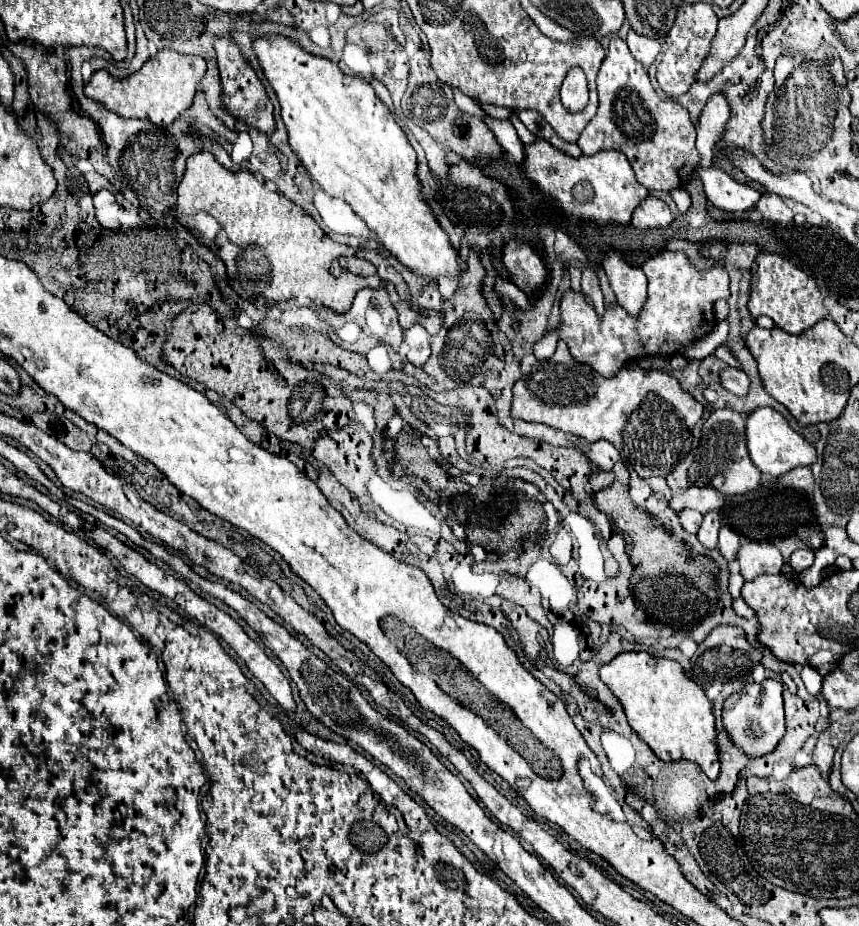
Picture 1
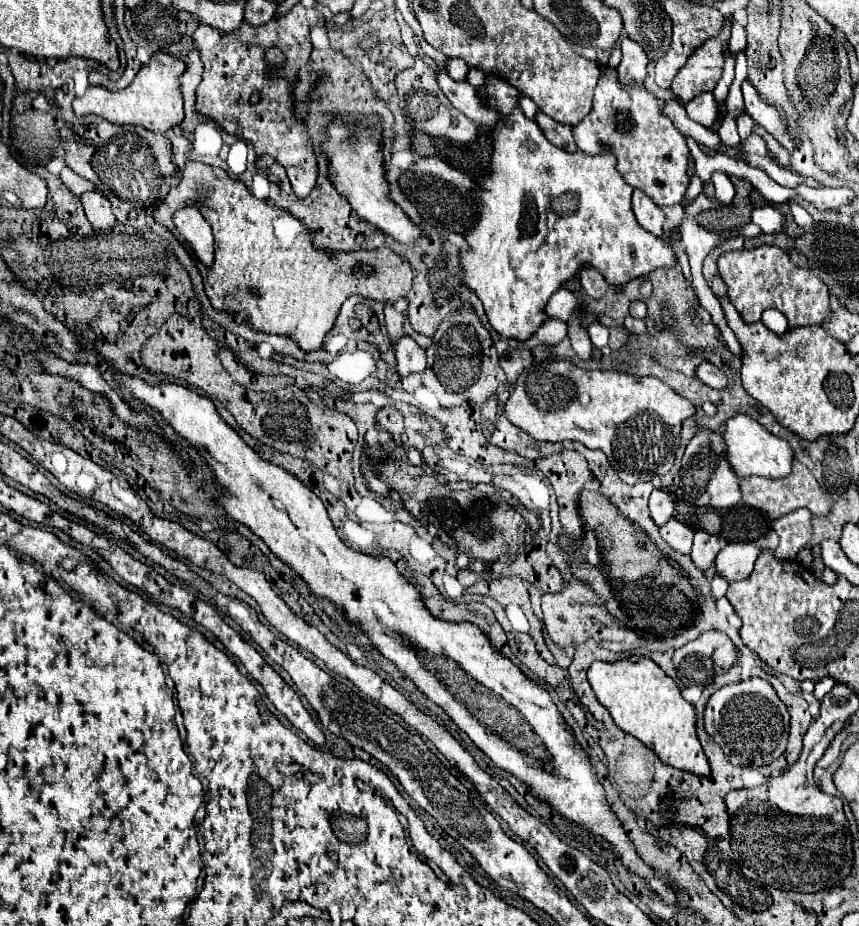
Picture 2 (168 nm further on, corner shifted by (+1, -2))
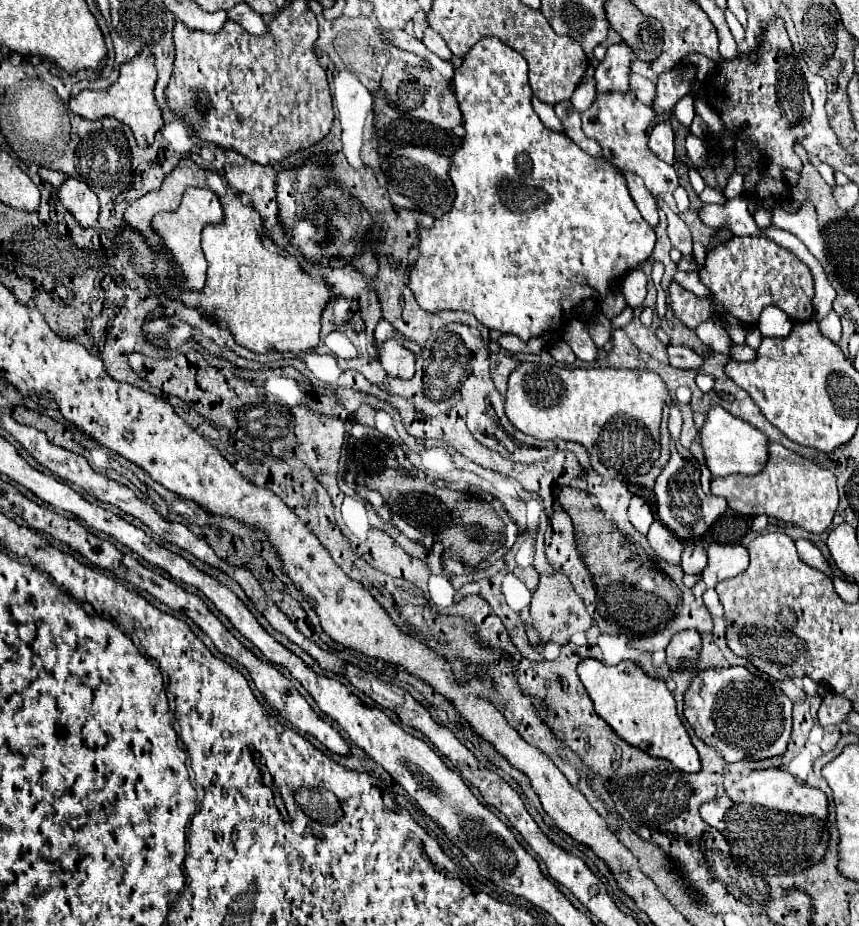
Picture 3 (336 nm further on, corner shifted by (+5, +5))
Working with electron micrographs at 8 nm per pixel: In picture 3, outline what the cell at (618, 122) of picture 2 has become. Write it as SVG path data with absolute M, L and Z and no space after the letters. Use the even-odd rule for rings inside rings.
M614 92L614 94L598 94L592 106L582 114L582 130L588 138L596 140L602 148L602 156L620 170L638 174L646 188L654 194L674 192L678 188L678 176L674 166L660 160L648 148L648 128L656 122L656 112L650 106L638 102L636 94L632 92Z

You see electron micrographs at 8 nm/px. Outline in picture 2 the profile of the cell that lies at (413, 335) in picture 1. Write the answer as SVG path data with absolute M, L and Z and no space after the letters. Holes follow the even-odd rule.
M402 337L394 343L396 371L400 377L410 373L422 373L426 369L426 351L410 337Z

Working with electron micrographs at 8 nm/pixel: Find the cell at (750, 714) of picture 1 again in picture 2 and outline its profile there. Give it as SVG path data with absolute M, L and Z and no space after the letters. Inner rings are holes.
M752 677L712 693L704 707L704 729L722 747L732 765L760 767L770 765L786 751L790 715L774 687L766 679Z

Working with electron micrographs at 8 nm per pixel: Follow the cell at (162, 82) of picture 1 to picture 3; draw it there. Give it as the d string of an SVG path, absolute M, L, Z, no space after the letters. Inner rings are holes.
M146 48L140 52L140 56L128 60L122 64L122 74L116 84L112 84L108 90L82 90L78 96L72 96L68 106L74 114L84 116L88 120L98 120L104 116L112 116L126 126L132 128L134 138L140 146L148 146L154 142L154 134L164 126L162 110L156 104L154 98L154 86L156 86L156 66L154 56Z

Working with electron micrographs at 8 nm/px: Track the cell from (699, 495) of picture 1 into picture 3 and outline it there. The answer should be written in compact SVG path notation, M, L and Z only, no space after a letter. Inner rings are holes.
M634 496L632 502L630 502L630 508L628 508L628 518L630 522L634 524L634 528L642 534L648 534L648 528L652 524L652 508L650 504L642 498L642 496Z

